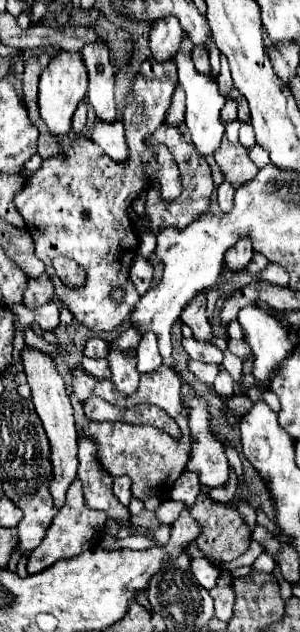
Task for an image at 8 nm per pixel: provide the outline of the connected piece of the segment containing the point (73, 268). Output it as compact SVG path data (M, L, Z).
M67 257L53 259L55 273L68 287L81 287L85 282L86 273L75 261Z

